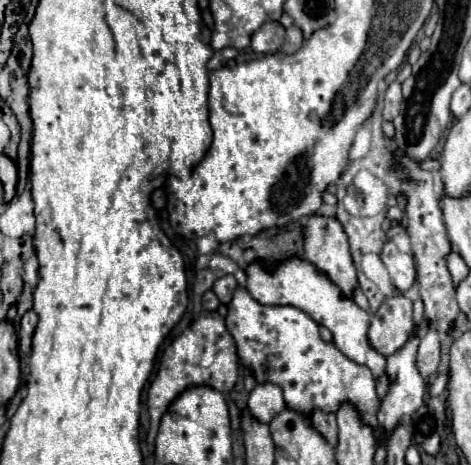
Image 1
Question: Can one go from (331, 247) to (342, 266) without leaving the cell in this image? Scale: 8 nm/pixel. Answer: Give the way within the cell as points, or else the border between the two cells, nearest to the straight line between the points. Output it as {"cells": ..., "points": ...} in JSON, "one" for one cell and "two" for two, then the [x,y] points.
{"cells":"one","points":[[338,257]]}

